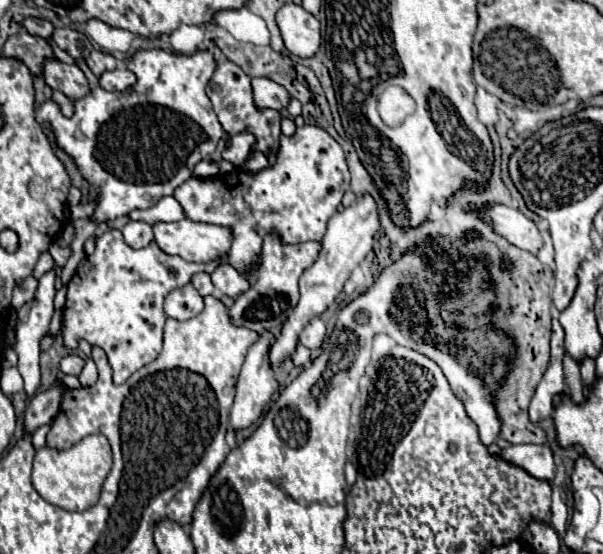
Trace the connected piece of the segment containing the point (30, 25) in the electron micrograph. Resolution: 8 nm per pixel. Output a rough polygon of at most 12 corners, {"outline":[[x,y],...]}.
{"outline":[[29,17],[23,27],[37,37],[51,39],[53,25],[47,19]]}

